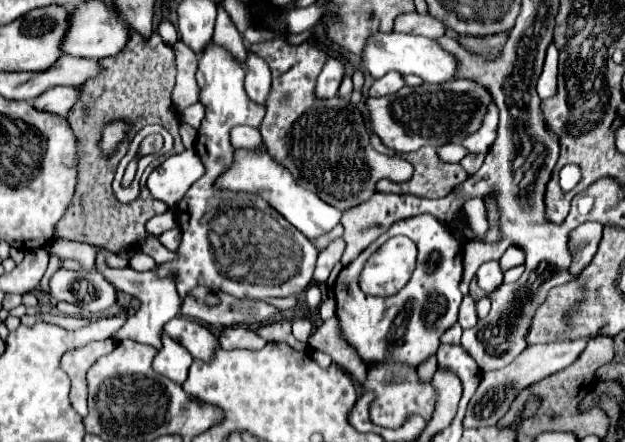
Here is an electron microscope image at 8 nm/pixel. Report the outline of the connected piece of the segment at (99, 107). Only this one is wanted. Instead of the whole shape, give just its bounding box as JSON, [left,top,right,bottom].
[55,30,185,254]

